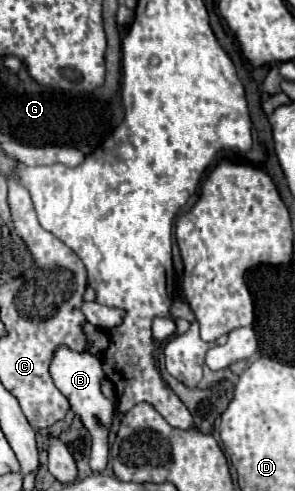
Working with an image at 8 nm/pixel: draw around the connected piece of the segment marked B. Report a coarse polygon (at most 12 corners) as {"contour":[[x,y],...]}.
{"contour":[[61,347],[57,389],[89,431],[91,469],[109,459],[115,401],[101,393],[101,359]]}

